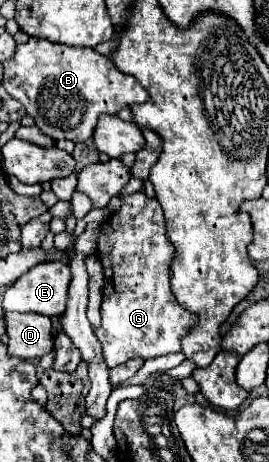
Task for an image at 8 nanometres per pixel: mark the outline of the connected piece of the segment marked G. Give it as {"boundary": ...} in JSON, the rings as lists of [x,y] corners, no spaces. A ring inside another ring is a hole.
{"boundary":[[[142,191],[132,193],[122,199],[122,209],[112,213],[100,227],[98,239],[98,259],[104,267],[104,289],[102,289],[102,325],[96,337],[102,345],[104,361],[110,367],[122,365],[134,357],[152,359],[168,353],[180,351],[180,339],[194,325],[194,315],[182,309],[170,289],[170,261],[174,257],[174,247],[166,237],[166,225],[162,207],[156,199],[148,199]]]}

